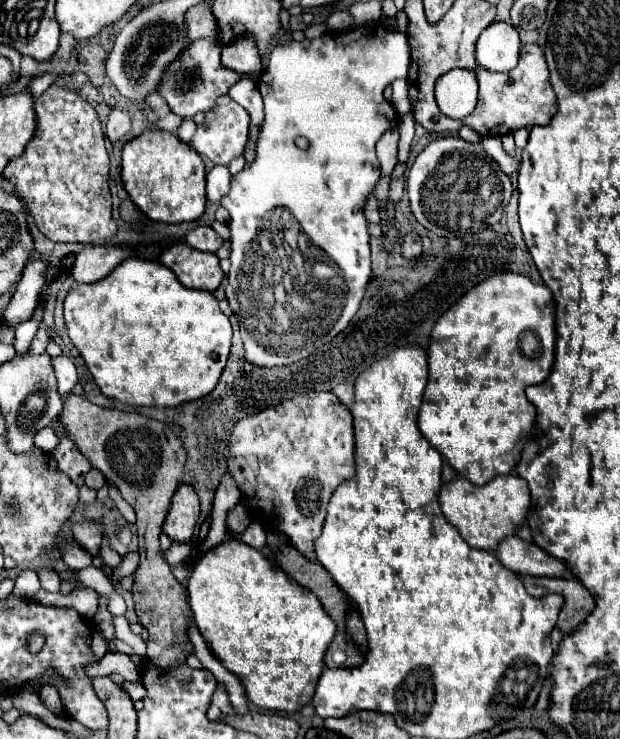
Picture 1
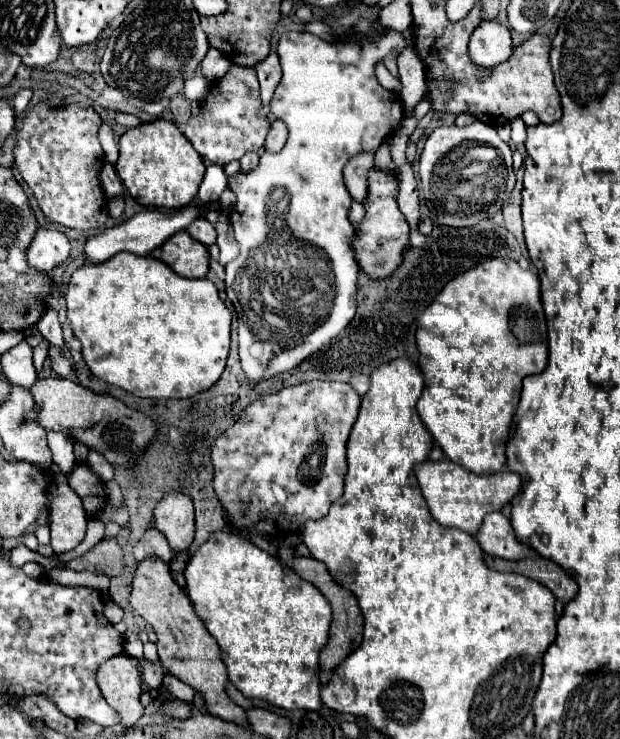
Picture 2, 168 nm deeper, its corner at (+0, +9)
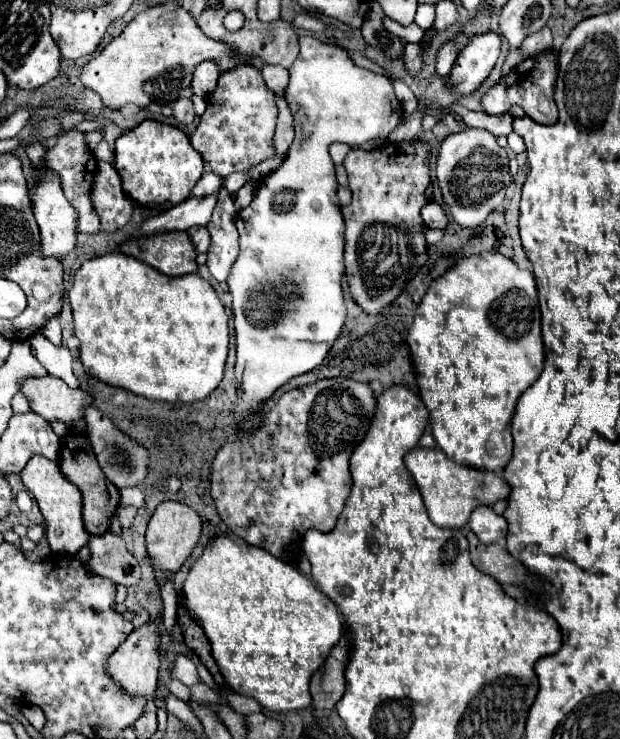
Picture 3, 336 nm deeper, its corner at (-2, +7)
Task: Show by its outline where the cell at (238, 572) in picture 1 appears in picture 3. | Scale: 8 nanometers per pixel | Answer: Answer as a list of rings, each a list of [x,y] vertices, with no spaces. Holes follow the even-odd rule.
[[[223,534],[207,544],[203,556],[191,566],[185,586],[187,610],[211,642],[211,654],[227,684],[255,698],[271,712],[303,710],[313,704],[309,694],[311,674],[325,662],[329,650],[339,642],[343,622],[337,604],[313,586],[297,568],[275,558],[259,546],[251,546],[235,534]]]

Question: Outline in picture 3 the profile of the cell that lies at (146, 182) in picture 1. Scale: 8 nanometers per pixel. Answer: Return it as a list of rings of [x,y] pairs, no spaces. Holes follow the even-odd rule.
[[[145,120],[117,138],[115,168],[123,178],[123,190],[135,202],[151,208],[171,208],[191,196],[191,188],[203,174],[203,158],[179,128]]]

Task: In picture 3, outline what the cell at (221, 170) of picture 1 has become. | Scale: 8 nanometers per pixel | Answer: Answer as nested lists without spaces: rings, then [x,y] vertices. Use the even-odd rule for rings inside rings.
[[[207,172],[201,176],[197,186],[193,188],[193,196],[211,196],[221,188],[221,184],[223,184],[221,176],[215,176],[215,172]]]

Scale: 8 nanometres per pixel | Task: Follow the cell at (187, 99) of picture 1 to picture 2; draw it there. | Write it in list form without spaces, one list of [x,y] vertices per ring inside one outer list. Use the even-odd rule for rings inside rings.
[[[195,74],[193,78],[185,80],[185,90],[183,90],[183,96],[187,100],[197,100],[201,102],[209,92],[209,82],[205,82],[205,78],[201,78],[201,74]]]

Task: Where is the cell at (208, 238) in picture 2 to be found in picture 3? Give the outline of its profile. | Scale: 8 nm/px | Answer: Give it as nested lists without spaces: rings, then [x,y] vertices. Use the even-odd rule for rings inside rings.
[[[195,226],[195,228],[191,228],[191,230],[189,230],[189,236],[191,236],[191,242],[195,244],[195,250],[197,250],[197,252],[207,252],[211,238],[209,238],[209,232],[207,232],[205,226]]]

